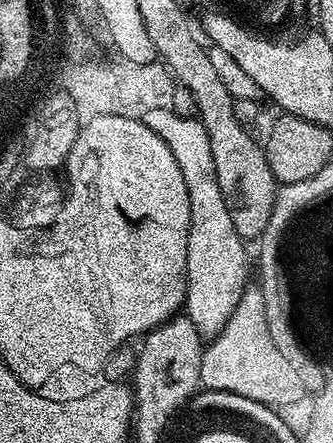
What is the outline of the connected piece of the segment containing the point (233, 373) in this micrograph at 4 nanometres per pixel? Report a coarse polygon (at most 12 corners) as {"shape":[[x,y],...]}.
{"shape":[[258,285],[204,345],[199,385],[272,408],[305,384],[269,336]]}

